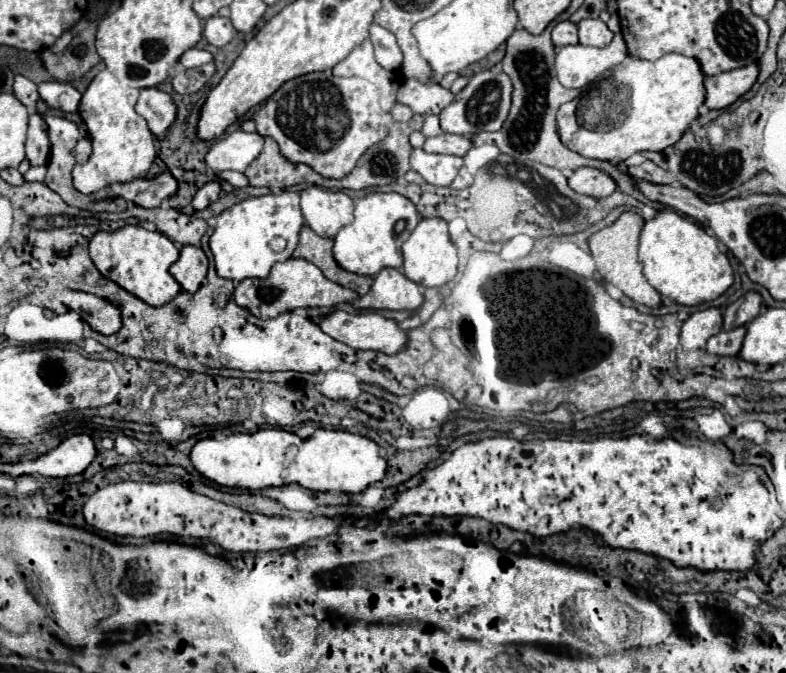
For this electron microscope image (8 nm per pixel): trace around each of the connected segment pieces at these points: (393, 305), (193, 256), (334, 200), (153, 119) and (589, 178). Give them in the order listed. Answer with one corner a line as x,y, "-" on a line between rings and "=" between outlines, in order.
384,268
382,272
376,274
374,278
374,284
370,286
368,294
364,294
362,298
358,298
354,304
354,308
360,308
360,310
418,310
424,302
424,296
422,296
422,288
408,280
400,270
396,268
=
184,246
180,250
180,258
170,266
170,274
186,292
196,292
206,278
208,258
198,246
=
310,186
300,192
300,210
306,224
322,238
334,238
342,226
354,220
352,198
320,186
=
144,88
140,92
136,112
146,118
150,132
158,140
164,140
166,134
168,134
168,128
176,120
178,108
176,108
174,100
170,98
170,94
166,94
164,90
160,90
160,88
=
598,168
574,170
574,174
568,178
568,186
578,194
586,194
586,196
594,196
594,198
610,196
612,188
616,190
616,182

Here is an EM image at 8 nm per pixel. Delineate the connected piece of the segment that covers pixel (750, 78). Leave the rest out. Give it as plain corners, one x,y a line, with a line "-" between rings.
744,66
740,70
730,70
716,76
704,78
706,88
706,106
710,110
720,110
736,102
744,92
752,88
752,84
758,78
758,66

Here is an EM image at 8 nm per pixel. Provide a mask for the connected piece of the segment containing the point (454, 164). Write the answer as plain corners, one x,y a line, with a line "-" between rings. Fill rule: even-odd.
422,148
412,150
410,166
432,186
450,186
458,170
464,166
460,156
448,154
428,154

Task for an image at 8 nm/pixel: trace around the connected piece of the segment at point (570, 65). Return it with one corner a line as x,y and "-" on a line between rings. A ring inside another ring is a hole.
615,33
614,40
604,48
594,46
562,46
556,54
558,80
566,88
584,88
592,84
612,66
626,58
626,42
622,33

